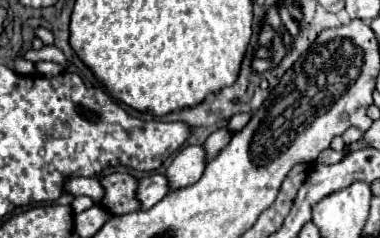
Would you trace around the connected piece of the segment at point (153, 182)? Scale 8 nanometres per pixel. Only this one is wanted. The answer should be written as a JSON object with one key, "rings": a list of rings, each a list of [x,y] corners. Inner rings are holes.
{"rings":[[[152,173],[152,175],[138,181],[136,199],[140,201],[140,209],[146,211],[146,209],[154,207],[166,193],[168,193],[166,177],[162,173]]]}

